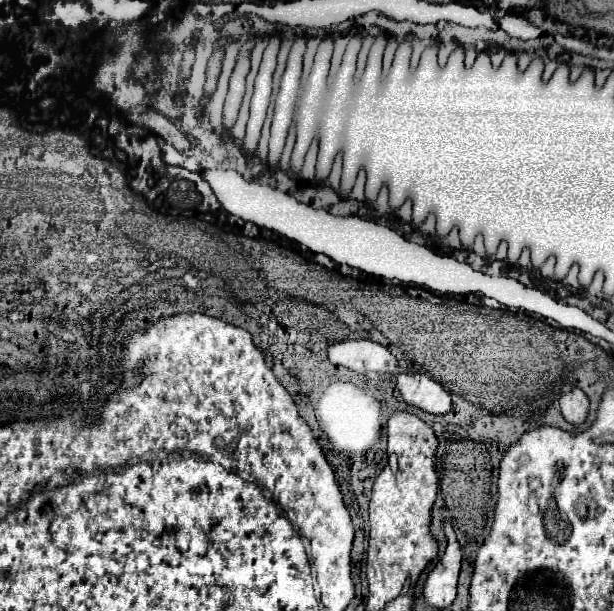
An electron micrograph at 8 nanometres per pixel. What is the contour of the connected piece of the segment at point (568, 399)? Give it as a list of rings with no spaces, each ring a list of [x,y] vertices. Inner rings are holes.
[[[575,388],[571,390],[569,394],[563,394],[559,398],[559,404],[561,404],[561,412],[563,412],[563,418],[573,424],[573,426],[579,426],[585,422],[587,414],[589,414],[589,398],[585,396],[583,390]]]

